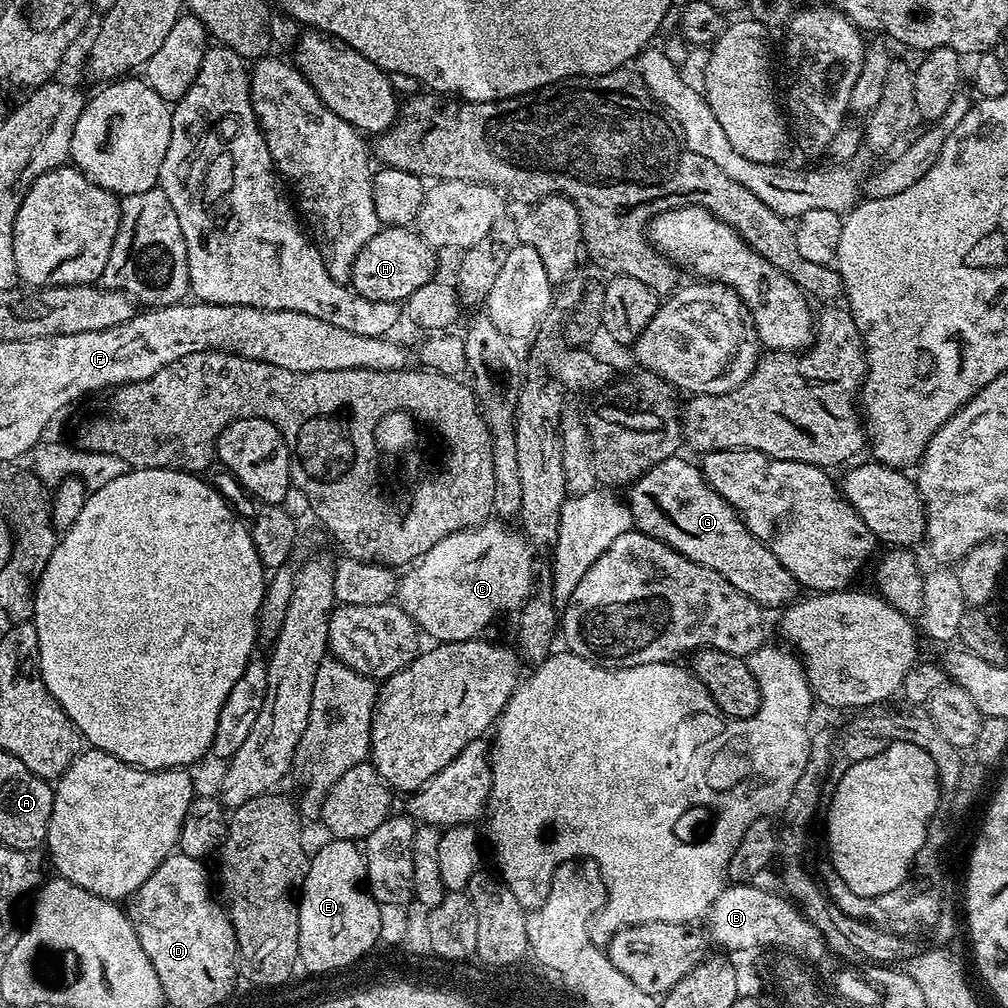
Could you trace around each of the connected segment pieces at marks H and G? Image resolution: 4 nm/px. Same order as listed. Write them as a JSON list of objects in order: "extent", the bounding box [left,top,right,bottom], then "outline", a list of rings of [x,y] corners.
[{"extent":[351,227,437,302],"outline":[[[381,227],[379,232],[362,246],[358,258],[352,263],[351,287],[371,300],[406,302],[418,286],[426,286],[437,275],[437,249],[423,240],[419,232],[411,227]]]},{"extent":[626,455,798,610],"outline":[[[665,455],[664,460],[658,462],[658,466],[654,466],[646,474],[633,480],[627,489],[629,492],[628,496],[626,495],[626,503],[633,514],[635,527],[648,536],[658,538],[663,544],[670,545],[686,558],[722,574],[722,578],[726,578],[730,586],[742,590],[742,594],[746,594],[754,603],[765,609],[780,610],[793,603],[798,596],[798,585],[790,570],[786,570],[786,566],[782,566],[782,562],[774,558],[771,550],[762,542],[758,542],[754,534],[750,534],[740,514],[708,485],[703,471],[697,465],[695,468],[690,461],[676,455]]]}]

